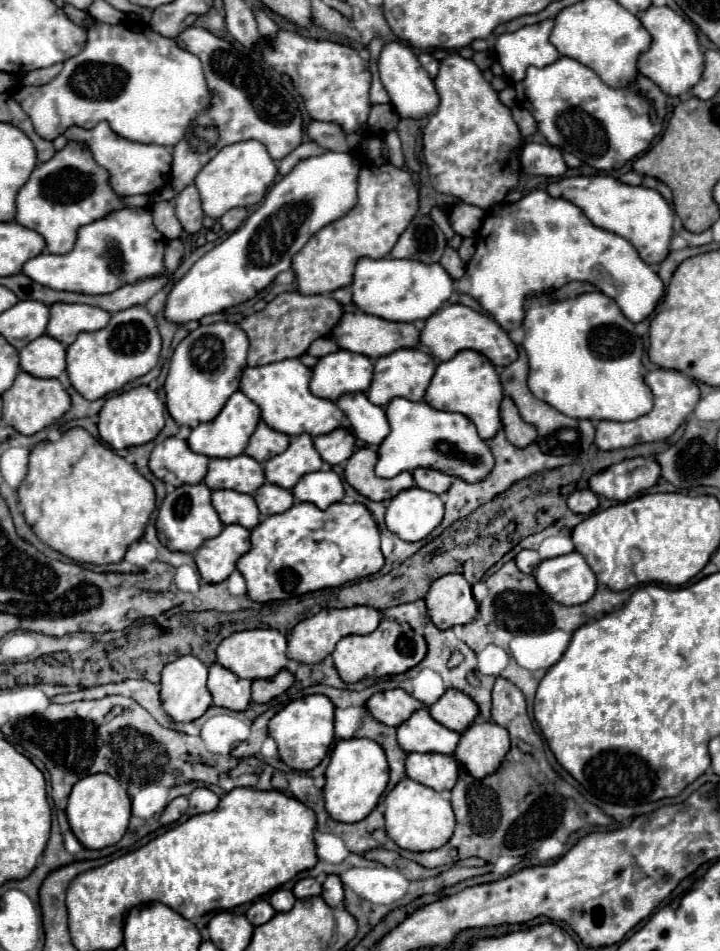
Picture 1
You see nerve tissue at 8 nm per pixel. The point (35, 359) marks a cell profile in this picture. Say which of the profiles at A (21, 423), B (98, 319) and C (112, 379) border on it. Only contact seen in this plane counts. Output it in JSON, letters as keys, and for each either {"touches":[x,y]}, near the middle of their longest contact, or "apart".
{"A":{"touches":[38,376]},"B":{"touches":[56,339]},"C":{"touches":[65,360]}}

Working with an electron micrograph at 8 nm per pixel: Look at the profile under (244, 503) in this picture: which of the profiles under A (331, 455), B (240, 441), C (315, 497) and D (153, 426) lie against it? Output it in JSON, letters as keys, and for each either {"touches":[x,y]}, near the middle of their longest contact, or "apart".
{"A":"apart","B":"apart","C":"apart","D":"apart"}

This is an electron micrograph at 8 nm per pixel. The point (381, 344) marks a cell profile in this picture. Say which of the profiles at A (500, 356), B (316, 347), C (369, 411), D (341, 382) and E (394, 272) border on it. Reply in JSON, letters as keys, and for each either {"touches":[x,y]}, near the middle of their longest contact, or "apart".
{"A":{"touches":[419,339]},"B":{"touches":[335,341]},"C":"apart","D":{"touches":[357,352]},"E":{"touches":[384,318]}}

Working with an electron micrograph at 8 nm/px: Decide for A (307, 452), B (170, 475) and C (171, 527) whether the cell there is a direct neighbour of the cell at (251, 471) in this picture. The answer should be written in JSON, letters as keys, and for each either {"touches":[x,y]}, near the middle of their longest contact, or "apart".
{"A":{"touches":[263,472]},"B":{"touches":[207,470]},"C":{"touches":[207,486]}}

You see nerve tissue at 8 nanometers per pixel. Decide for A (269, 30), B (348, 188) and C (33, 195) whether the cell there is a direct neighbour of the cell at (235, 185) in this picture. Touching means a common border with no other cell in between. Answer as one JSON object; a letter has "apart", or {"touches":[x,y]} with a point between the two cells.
{"A":"apart","B":{"touches":[268,189]},"C":"apart"}

